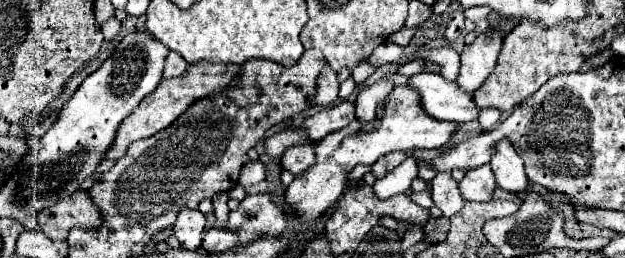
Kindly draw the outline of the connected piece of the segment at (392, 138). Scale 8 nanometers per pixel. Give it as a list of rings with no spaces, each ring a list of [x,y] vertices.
[[[407,84],[395,86],[393,92],[385,100],[385,114],[377,122],[369,122],[365,126],[359,124],[359,120],[353,120],[351,126],[345,126],[329,136],[325,136],[321,142],[315,142],[315,154],[317,162],[311,166],[305,174],[297,176],[293,184],[285,190],[285,202],[293,208],[299,224],[297,232],[305,234],[309,226],[335,202],[345,190],[347,174],[357,164],[373,164],[381,156],[397,150],[413,150],[413,148],[443,148],[451,136],[457,132],[459,124],[455,122],[439,122],[437,118],[431,118],[429,114],[423,114],[423,108],[419,106],[419,94],[411,90]]]

